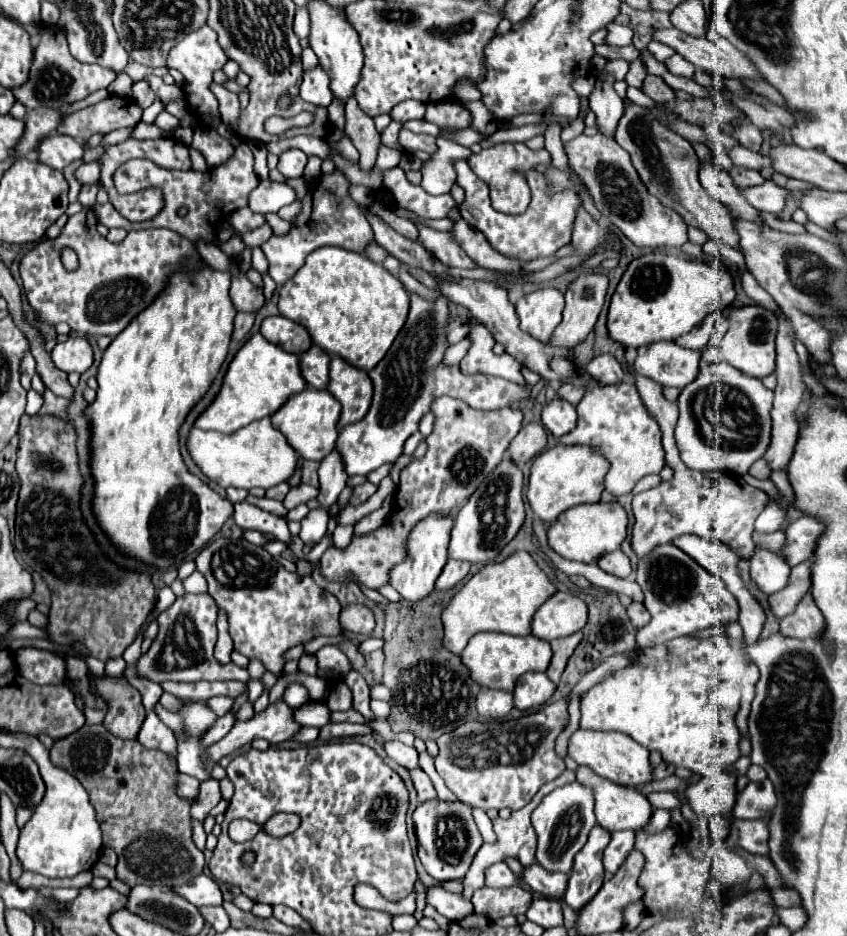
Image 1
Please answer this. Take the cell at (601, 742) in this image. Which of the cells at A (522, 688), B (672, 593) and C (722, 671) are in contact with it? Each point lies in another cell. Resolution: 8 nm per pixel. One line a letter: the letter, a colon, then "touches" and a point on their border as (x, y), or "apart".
A: apart
B: apart
C: touches (618, 731)

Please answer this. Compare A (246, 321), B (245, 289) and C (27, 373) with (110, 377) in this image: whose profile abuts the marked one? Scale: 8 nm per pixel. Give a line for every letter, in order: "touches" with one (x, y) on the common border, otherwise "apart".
A: touches (233, 325)
B: touches (229, 296)
C: apart

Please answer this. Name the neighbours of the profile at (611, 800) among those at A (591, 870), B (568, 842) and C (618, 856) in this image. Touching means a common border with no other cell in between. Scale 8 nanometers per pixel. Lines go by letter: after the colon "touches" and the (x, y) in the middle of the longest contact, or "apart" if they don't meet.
A: touches (603, 829)
B: touches (592, 799)
C: touches (623, 829)

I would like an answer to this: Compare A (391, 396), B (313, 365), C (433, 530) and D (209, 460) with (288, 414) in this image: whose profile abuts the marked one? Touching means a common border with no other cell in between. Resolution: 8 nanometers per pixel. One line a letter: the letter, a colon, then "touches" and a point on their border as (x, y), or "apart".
A: touches (337, 439)
B: touches (316, 388)
C: apart
D: touches (285, 438)

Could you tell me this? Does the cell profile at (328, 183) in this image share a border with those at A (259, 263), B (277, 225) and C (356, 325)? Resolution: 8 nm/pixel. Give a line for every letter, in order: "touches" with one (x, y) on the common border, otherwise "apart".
A: touches (264, 257)
B: touches (285, 234)
C: touches (318, 248)

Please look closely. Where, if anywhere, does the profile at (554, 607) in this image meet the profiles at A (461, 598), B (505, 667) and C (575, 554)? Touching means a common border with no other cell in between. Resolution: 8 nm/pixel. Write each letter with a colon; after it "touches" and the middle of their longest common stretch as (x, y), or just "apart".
A: touches (537, 609)
B: touches (540, 638)
C: apart

